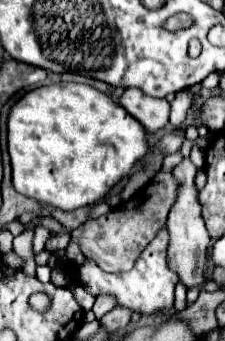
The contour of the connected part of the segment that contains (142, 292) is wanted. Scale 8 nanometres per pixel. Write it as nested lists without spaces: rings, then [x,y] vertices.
[[[162,229],[150,245],[142,251],[136,265],[126,273],[106,273],[94,261],[86,261],[82,267],[76,269],[78,283],[94,297],[98,295],[112,295],[118,307],[126,307],[134,313],[152,315],[158,311],[166,311],[174,303],[174,287],[178,283],[178,275],[168,269],[166,263],[166,249],[168,249],[168,231]]]

